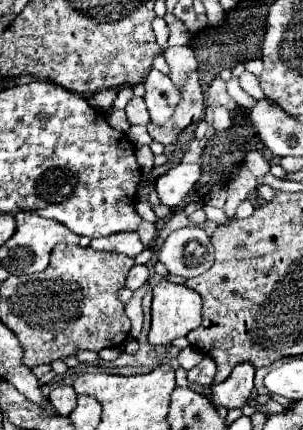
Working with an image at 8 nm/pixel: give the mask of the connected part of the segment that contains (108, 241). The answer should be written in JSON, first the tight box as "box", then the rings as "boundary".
{"box":[91,232,145,258],"boundary":[[[117,232],[113,236],[103,236],[91,240],[93,250],[107,250],[107,252],[117,252],[135,258],[139,252],[145,250],[143,242],[139,240],[137,232]]]}

